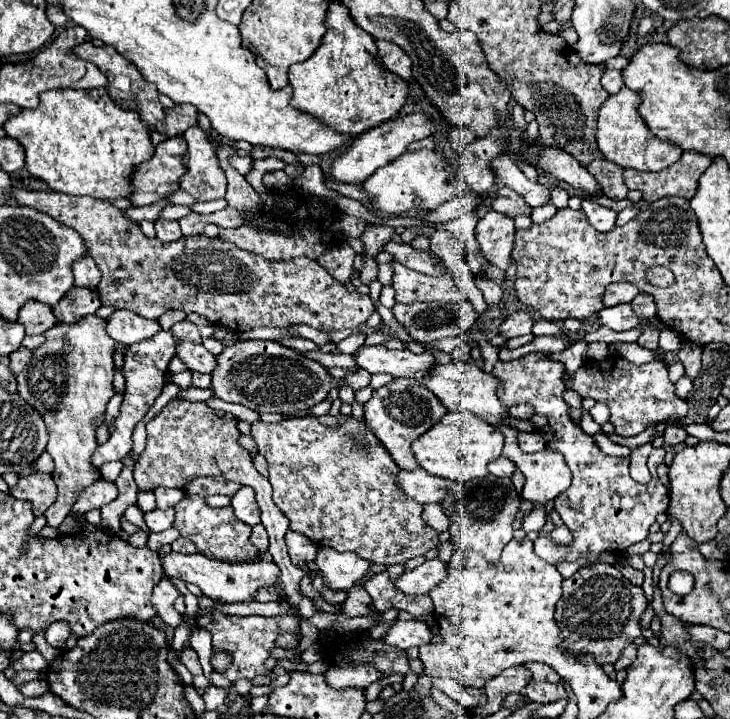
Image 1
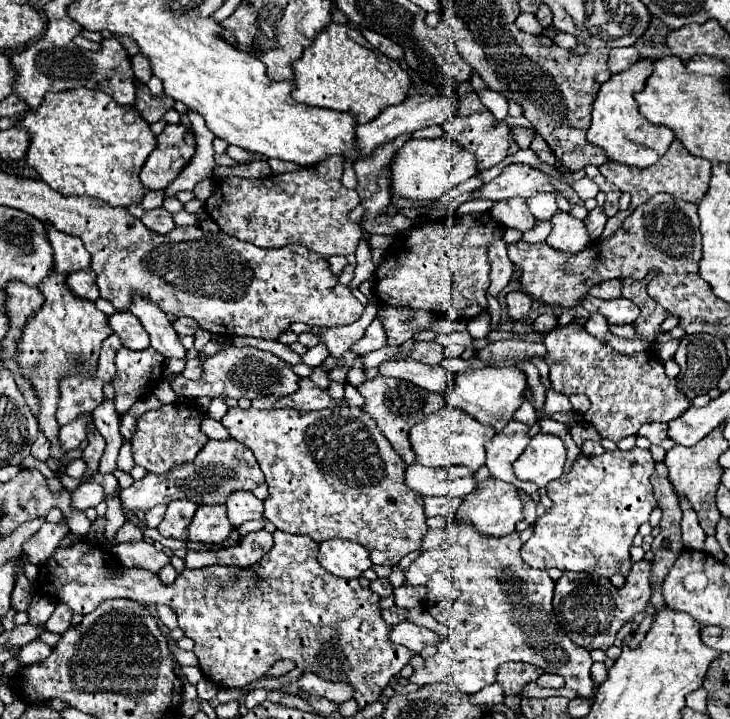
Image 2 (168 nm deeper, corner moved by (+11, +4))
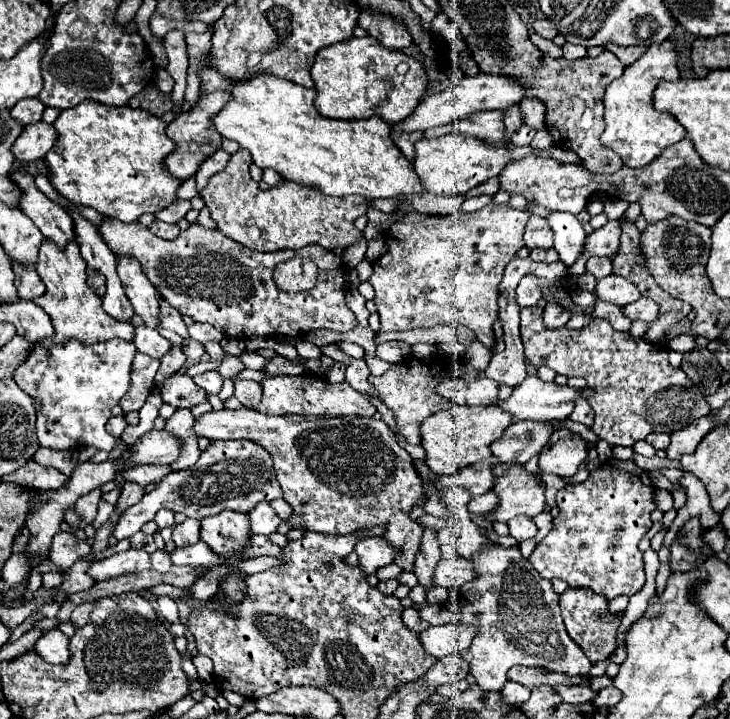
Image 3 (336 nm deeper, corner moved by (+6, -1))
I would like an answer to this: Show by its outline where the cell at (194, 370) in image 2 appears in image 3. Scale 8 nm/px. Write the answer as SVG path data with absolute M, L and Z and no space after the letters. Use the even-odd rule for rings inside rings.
M206 371L202 375L196 375L194 381L210 395L218 395L220 389L222 389L222 377L218 371Z

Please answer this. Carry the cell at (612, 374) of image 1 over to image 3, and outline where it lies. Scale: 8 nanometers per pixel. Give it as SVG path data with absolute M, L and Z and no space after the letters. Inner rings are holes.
M526 307L526 309L522 309L520 317L522 317L522 321L520 321L520 333L522 333L524 349L526 349L526 351L524 351L526 359L528 359L536 369L542 367L542 365L546 365L546 367L554 369L558 375L566 375L566 377L584 377L584 379L588 381L588 389L592 391L588 403L590 403L590 407L594 409L594 425L592 425L592 431L594 431L600 439L608 441L610 445L630 445L630 447L632 447L636 441L646 439L648 433L662 433L662 431L664 431L664 433L674 433L674 431L686 427L690 421L696 421L698 417L704 417L704 415L710 411L706 399L702 397L702 391L700 391L696 385L690 383L690 379L686 377L686 373L682 373L680 369L672 369L672 367L670 367L670 363L668 363L668 349L662 347L662 345L648 343L648 341L644 341L642 337L632 339L628 333L618 333L618 331L612 329L612 325L610 325L606 319L594 319L590 325L586 325L586 327L582 327L582 329L566 329L566 327L560 327L560 329L546 329L544 323L542 323L542 309L540 309L540 307Z

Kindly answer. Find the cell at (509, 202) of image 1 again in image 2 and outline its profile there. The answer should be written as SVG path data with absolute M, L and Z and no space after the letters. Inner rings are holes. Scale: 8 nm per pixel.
M513 198L513 200L501 200L493 206L491 210L493 218L497 222L501 222L507 228L515 228L519 232L527 232L531 228L535 228L537 220L533 218L533 214L529 212L525 200L521 198Z

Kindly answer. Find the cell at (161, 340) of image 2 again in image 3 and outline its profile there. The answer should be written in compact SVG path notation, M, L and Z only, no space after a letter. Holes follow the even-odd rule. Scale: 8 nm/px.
M118 257L118 277L124 285L126 297L132 303L136 315L144 319L146 327L158 329L160 327L160 297L156 289L150 285L138 261L130 257Z

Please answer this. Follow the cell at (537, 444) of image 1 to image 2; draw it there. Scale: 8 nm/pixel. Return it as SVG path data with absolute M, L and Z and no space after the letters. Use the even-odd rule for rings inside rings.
M479 368L453 376L453 388L447 396L447 402L463 412L471 414L475 420L483 424L491 424L497 432L505 428L505 424L513 418L519 406L525 402L523 392L527 386L527 378L517 368Z

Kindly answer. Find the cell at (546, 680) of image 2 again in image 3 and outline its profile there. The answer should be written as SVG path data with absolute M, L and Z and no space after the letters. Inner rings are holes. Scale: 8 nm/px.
M556 685L552 687L566 703L588 703L596 697L596 693L588 685Z

